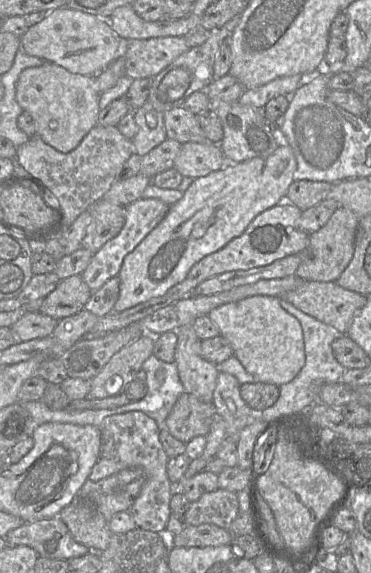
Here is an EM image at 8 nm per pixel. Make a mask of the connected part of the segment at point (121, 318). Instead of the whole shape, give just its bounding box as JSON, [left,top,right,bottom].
[84,200,309,337]

